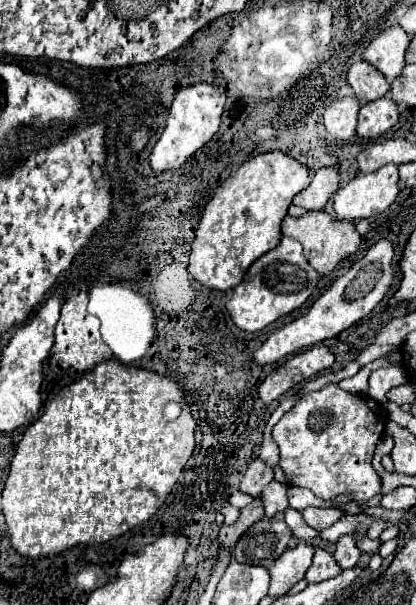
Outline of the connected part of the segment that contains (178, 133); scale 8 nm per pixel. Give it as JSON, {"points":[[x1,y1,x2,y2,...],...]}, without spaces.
{"points":[[195,83,191,87,177,91,175,101,167,115,165,131,161,133,159,141,155,143,155,147,149,155,151,169,155,173,179,169,197,149,201,149,217,133,217,129,221,125,221,113,225,107,225,99,227,99,225,91,221,87,213,87,209,83]]}

